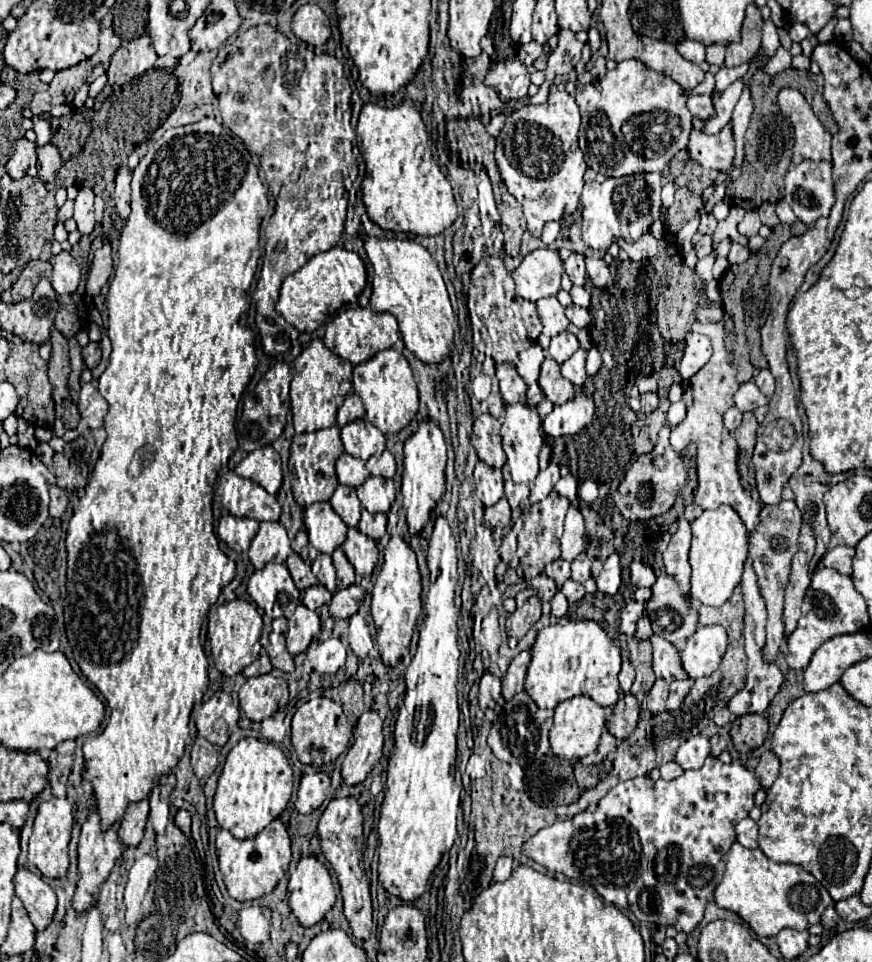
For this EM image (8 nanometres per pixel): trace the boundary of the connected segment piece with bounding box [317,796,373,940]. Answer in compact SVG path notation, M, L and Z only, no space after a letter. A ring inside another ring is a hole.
M353 796L345 798L333 798L329 806L325 808L321 820L319 820L319 842L325 858L329 860L333 872L337 874L341 896L345 904L345 916L349 920L351 932L359 940L367 940L373 920L371 920L371 894L369 894L369 882L363 868L363 814L361 806Z

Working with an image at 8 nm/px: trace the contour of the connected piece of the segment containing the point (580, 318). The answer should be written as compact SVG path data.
M571 304L571 306L565 308L565 316L567 316L569 322L575 324L577 328L585 328L585 326L591 322L591 314L589 314L585 308L575 306L575 304Z

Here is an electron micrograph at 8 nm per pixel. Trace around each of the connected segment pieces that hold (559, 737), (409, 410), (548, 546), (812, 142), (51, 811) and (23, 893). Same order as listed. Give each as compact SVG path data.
M575 696L561 702L555 708L555 722L549 730L549 742L551 742L553 754L565 760L571 760L571 758L583 758L595 752L599 746L599 736L603 734L603 728L605 728L605 720L607 720L605 708L601 708L587 696Z
M395 348L381 350L367 362L357 364L353 368L353 390L365 404L365 420L369 420L383 434L395 434L401 428L405 428L413 420L419 406L417 386L409 362Z
M551 492L545 500L537 502L531 506L531 514L525 518L523 522L523 530L517 536L517 556L519 556L519 568L523 572L523 578L529 582L531 578L535 578L537 574L541 574L545 570L545 566L549 562L555 562L561 558L561 550L559 550L559 538L563 534L563 520L569 508L569 500L561 498L559 494Z
M785 88L779 92L779 108L787 112L795 128L793 162L801 160L831 160L831 134L813 114L801 92Z
M49 798L39 804L37 818L33 824L33 834L29 838L29 862L39 868L39 872L47 878L63 878L69 866L69 838L73 828L73 808L67 798Z
M19 868L15 874L15 894L23 900L23 906L37 932L43 932L51 924L57 908L57 896L51 886L43 882L41 876Z

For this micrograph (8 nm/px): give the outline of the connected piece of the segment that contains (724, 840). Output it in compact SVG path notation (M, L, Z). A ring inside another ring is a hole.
M709 756L699 770L685 770L671 782L655 782L641 776L617 784L599 802L595 812L579 812L571 820L555 822L539 830L523 844L523 854L547 870L561 872L573 882L591 884L607 902L633 912L637 920L675 926L677 930L691 934L703 920L705 904L723 878L725 868L721 864L721 856L735 842L735 824L741 822L755 806L753 798L759 788L759 778L745 766L723 764L715 756ZM695 866L707 866L713 872L695 872Z

